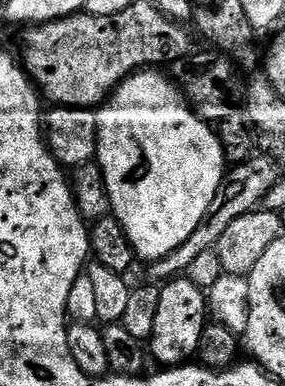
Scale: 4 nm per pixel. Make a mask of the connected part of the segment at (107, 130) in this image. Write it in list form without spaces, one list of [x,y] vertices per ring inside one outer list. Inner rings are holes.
[[[146,68],[130,74],[112,94],[108,102],[96,111],[97,157],[107,192],[112,217],[123,224],[127,240],[131,240],[134,255],[146,258],[152,264],[158,258],[175,252],[199,228],[199,220],[207,216],[215,192],[219,192],[221,181],[227,173],[225,149],[218,138],[218,131],[204,122],[192,106],[186,104],[172,77],[161,75],[157,68]]]

